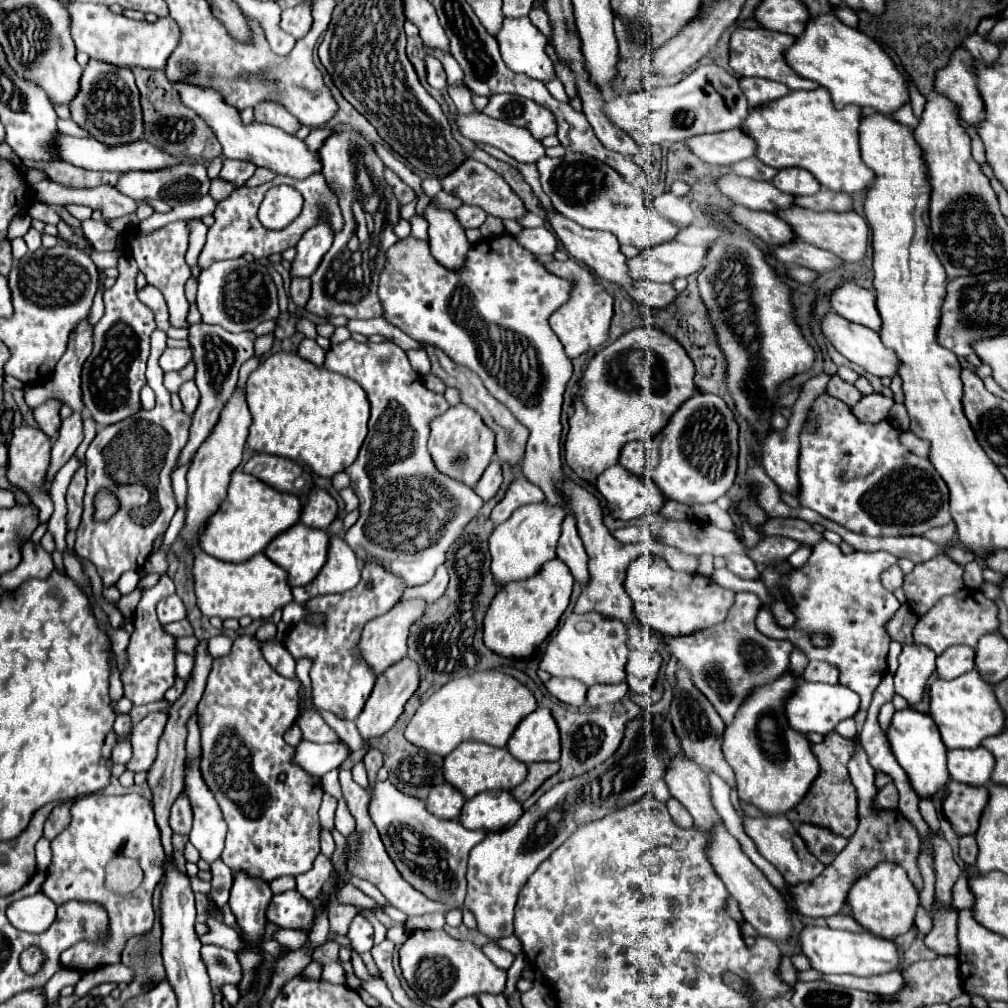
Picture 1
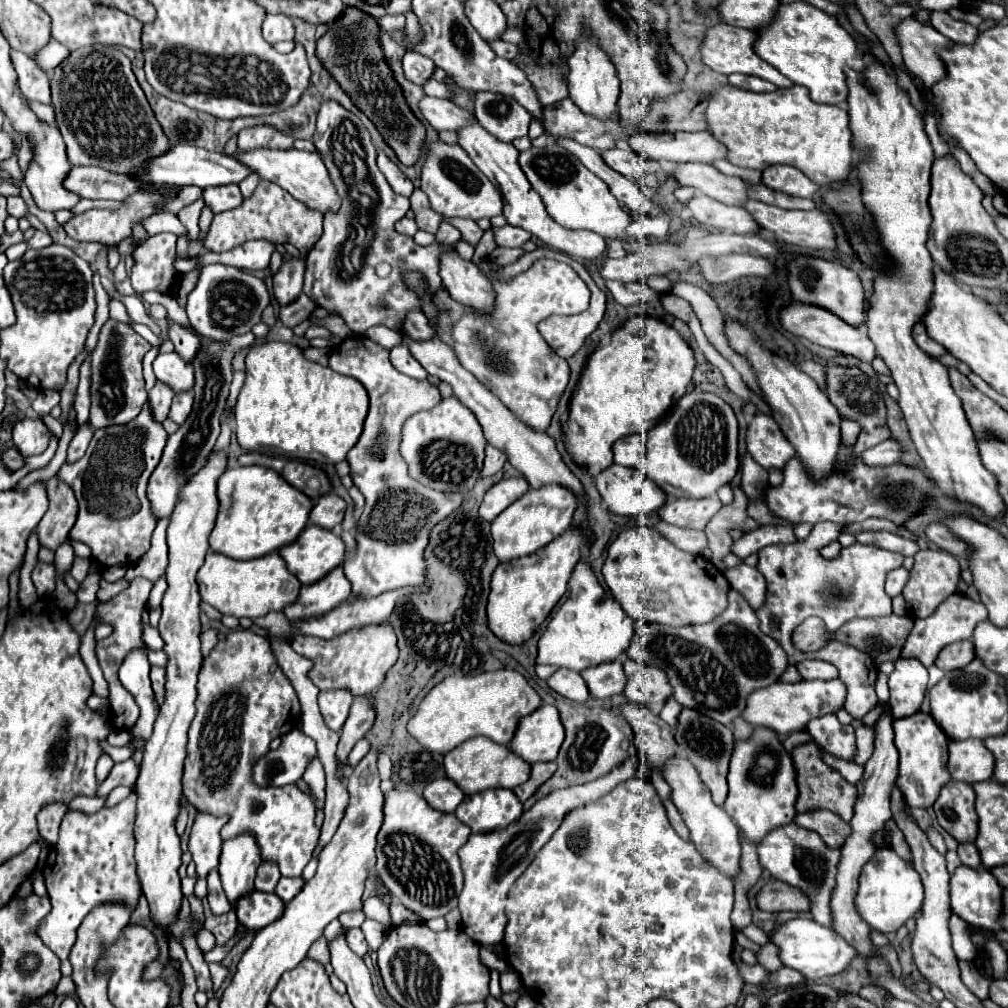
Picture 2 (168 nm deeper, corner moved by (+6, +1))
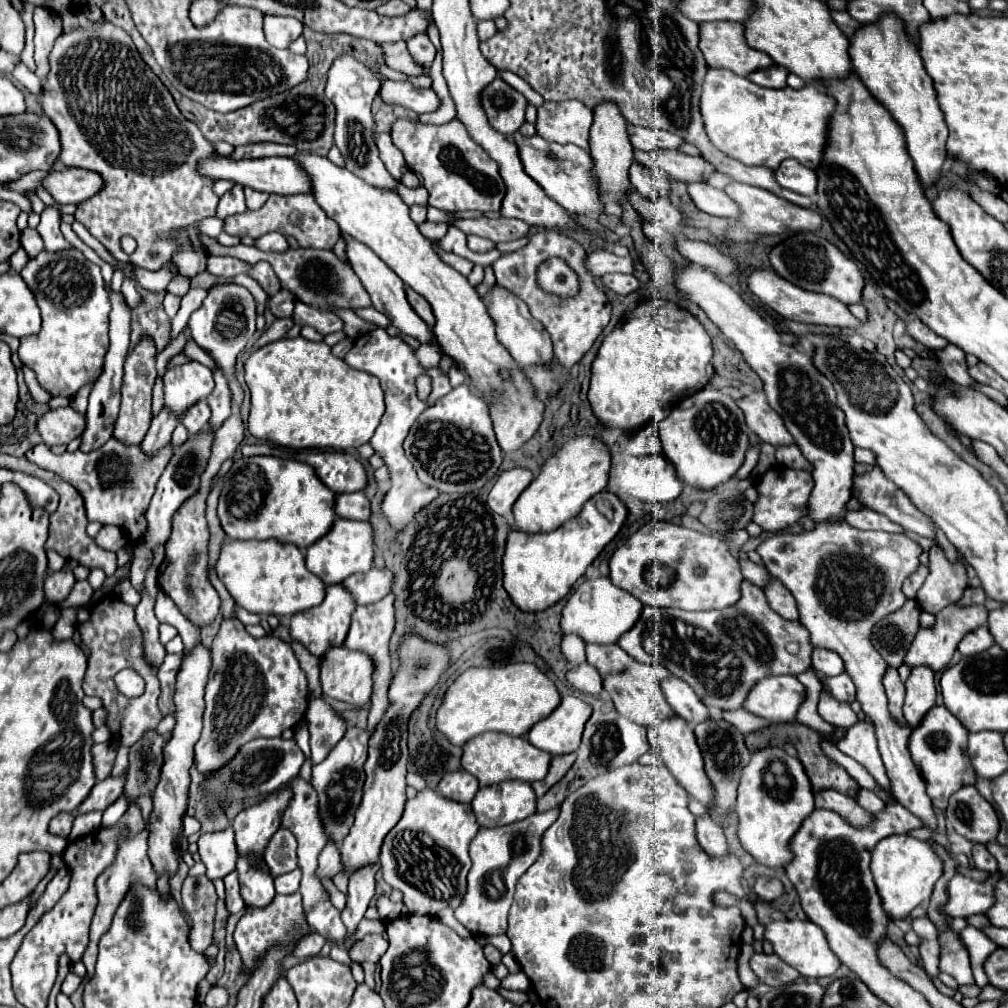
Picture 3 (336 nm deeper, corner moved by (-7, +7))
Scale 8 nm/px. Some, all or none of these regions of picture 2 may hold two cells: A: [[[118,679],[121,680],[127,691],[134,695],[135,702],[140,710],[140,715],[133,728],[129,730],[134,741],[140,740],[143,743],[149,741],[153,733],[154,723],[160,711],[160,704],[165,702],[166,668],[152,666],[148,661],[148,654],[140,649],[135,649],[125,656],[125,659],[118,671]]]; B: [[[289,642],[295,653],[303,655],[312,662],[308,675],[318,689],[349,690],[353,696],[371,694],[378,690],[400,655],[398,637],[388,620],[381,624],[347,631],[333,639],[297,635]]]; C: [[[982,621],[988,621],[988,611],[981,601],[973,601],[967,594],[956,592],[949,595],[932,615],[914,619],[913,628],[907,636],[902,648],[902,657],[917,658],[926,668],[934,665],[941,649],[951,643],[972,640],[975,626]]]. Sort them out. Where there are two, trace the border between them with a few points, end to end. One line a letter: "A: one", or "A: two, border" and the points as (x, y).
A: two, border (152, 666), (149, 670), (149, 679), (154, 699), (159, 704)
B: one
C: one

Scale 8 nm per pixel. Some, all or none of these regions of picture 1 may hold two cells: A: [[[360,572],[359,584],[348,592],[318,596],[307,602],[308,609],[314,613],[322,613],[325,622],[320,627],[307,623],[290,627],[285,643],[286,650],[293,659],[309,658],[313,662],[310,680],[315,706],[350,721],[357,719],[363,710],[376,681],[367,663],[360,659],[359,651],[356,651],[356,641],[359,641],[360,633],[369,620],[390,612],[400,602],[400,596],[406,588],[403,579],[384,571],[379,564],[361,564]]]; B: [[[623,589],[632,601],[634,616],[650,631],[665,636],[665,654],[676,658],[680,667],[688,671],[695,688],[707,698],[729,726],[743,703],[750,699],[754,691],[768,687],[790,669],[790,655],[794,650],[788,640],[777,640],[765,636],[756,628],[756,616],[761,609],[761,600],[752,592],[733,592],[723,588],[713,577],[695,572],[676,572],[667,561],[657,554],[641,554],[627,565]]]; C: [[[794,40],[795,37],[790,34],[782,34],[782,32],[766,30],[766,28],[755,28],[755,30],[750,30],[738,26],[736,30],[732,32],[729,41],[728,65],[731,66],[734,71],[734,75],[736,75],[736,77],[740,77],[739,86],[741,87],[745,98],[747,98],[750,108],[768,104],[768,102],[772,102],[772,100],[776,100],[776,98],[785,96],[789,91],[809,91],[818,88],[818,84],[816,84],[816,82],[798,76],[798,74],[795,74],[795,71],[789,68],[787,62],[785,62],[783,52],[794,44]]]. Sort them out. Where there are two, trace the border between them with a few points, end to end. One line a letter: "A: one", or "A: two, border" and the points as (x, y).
A: one
B: two, border (735, 592), (732, 604), (728, 608), (726, 615), (717, 623), (689, 633), (665, 637)
C: two, border (740, 77), (758, 76), (773, 79), (780, 81), (789, 90)

